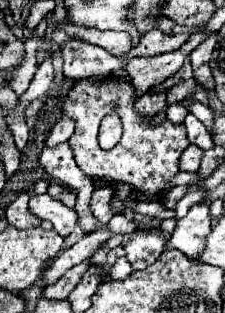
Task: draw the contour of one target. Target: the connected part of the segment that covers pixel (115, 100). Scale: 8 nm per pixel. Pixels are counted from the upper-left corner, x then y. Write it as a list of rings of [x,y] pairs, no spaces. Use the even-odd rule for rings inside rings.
[[[115,76],[105,78],[81,78],[75,80],[73,88],[63,100],[63,116],[75,120],[75,132],[69,138],[69,146],[75,154],[77,166],[93,180],[101,180],[105,184],[127,184],[137,196],[165,198],[171,190],[169,182],[179,172],[179,156],[189,146],[185,126],[173,124],[171,120],[163,120],[161,124],[153,124],[155,118],[143,116],[135,110],[135,88],[131,82],[123,82]],[[117,112],[123,122],[123,138],[111,150],[103,150],[97,142],[97,124],[101,116]]]

